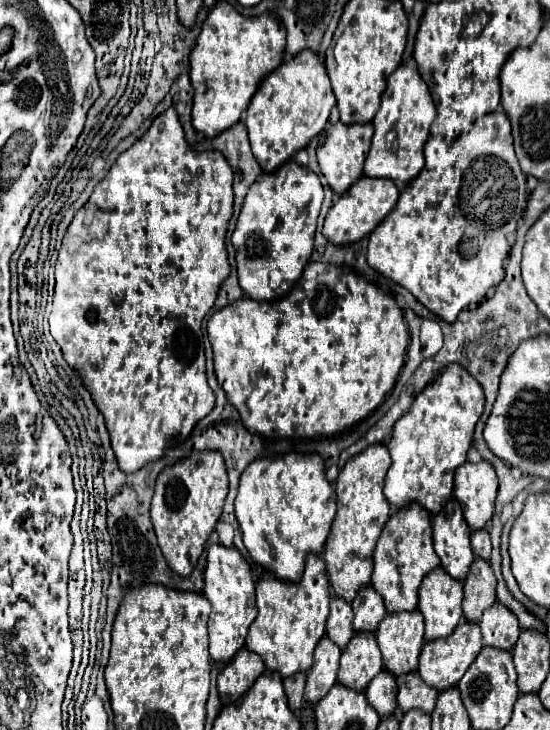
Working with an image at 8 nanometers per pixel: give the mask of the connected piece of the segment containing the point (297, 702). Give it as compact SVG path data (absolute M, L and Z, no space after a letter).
M296 672L296 674L288 676L288 678L284 678L286 698L288 698L288 706L290 706L292 710L300 710L300 706L302 706L304 684L306 684L306 674L304 674L304 672Z

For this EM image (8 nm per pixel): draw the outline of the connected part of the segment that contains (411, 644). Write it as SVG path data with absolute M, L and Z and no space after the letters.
M394 612L384 616L376 630L386 672L400 676L416 670L424 646L424 616L414 612Z

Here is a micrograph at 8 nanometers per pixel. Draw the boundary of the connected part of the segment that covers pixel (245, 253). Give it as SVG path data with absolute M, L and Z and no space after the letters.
M294 160L286 162L278 172L264 174L250 186L232 234L232 244L236 250L240 286L252 300L262 302L286 296L298 276L302 276L302 268L312 254L322 198L320 178Z

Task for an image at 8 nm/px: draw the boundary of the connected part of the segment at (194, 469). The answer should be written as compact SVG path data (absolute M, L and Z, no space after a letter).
M192 452L188 458L168 466L156 484L152 498L152 524L158 536L158 546L168 566L178 576L190 576L198 564L206 540L216 528L228 494L228 476L220 452Z

